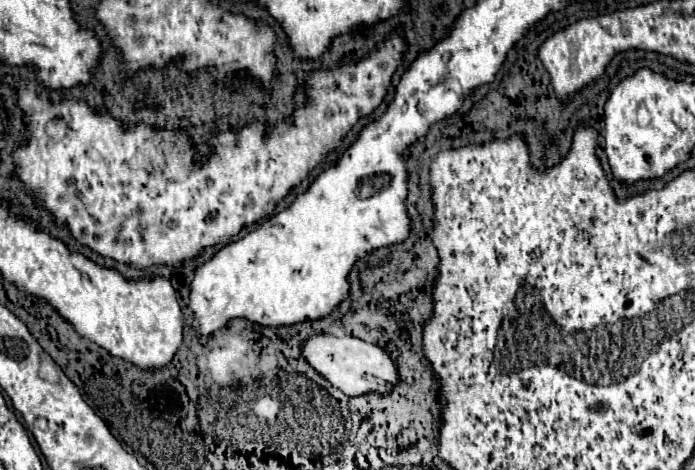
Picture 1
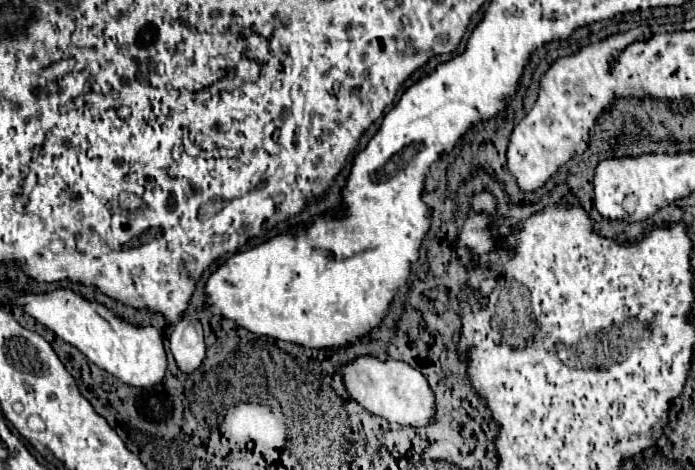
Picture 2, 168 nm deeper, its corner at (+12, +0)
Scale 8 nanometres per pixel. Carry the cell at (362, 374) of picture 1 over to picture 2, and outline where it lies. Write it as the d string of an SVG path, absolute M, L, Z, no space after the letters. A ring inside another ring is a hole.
M366 356L366 358L358 358L356 362L350 362L344 366L344 382L348 386L350 396L360 402L368 412L382 416L384 420L392 422L392 424L400 424L400 426L410 426L410 428L422 428L422 426L430 426L436 422L436 396L426 380L426 376L422 372L418 372L416 368L398 362L398 360L384 360L380 362L378 358Z

